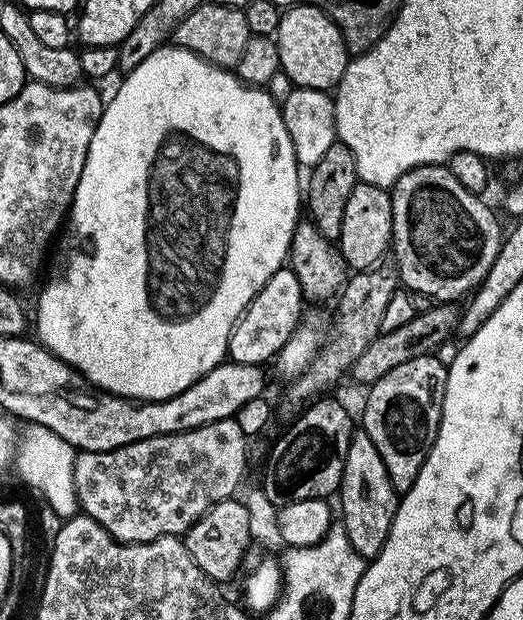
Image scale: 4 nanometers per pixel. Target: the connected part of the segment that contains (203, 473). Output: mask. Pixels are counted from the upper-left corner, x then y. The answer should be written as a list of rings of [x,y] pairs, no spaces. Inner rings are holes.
[[[232,417],[207,423],[203,427],[195,427],[195,431],[183,431],[175,435],[155,435],[155,439],[143,439],[139,443],[127,443],[127,447],[119,447],[115,451],[87,451],[86,453],[78,452],[75,461],[75,495],[80,512],[84,516],[95,519],[99,527],[103,527],[117,541],[124,541],[126,545],[138,545],[154,541],[160,537],[175,537],[184,535],[198,519],[206,513],[215,503],[230,500],[237,489],[237,484],[241,481],[241,476],[245,473],[245,456],[248,455],[247,438],[243,427]]]

